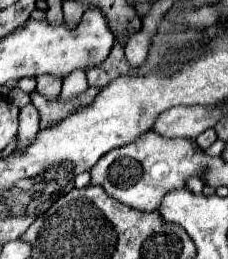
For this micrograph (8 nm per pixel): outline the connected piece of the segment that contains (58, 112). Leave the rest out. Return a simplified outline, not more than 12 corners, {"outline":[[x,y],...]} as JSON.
{"outline":[[88,87],[74,99],[46,99],[30,93],[40,111],[40,127],[62,121],[70,111],[88,105],[98,89]]}

